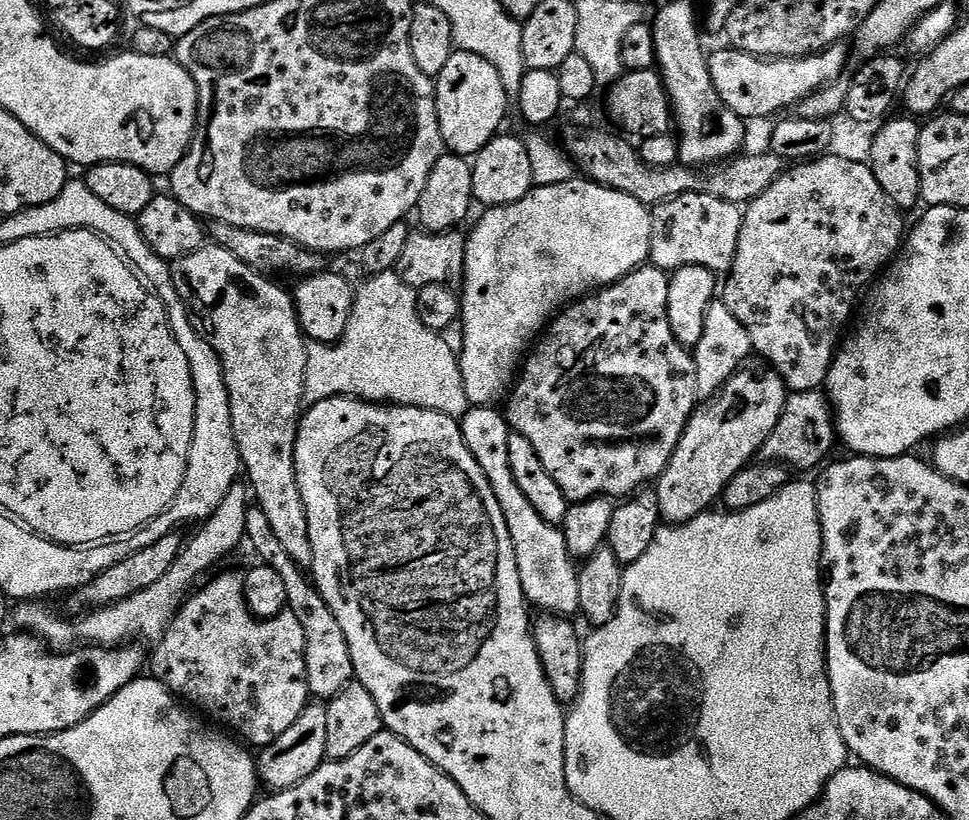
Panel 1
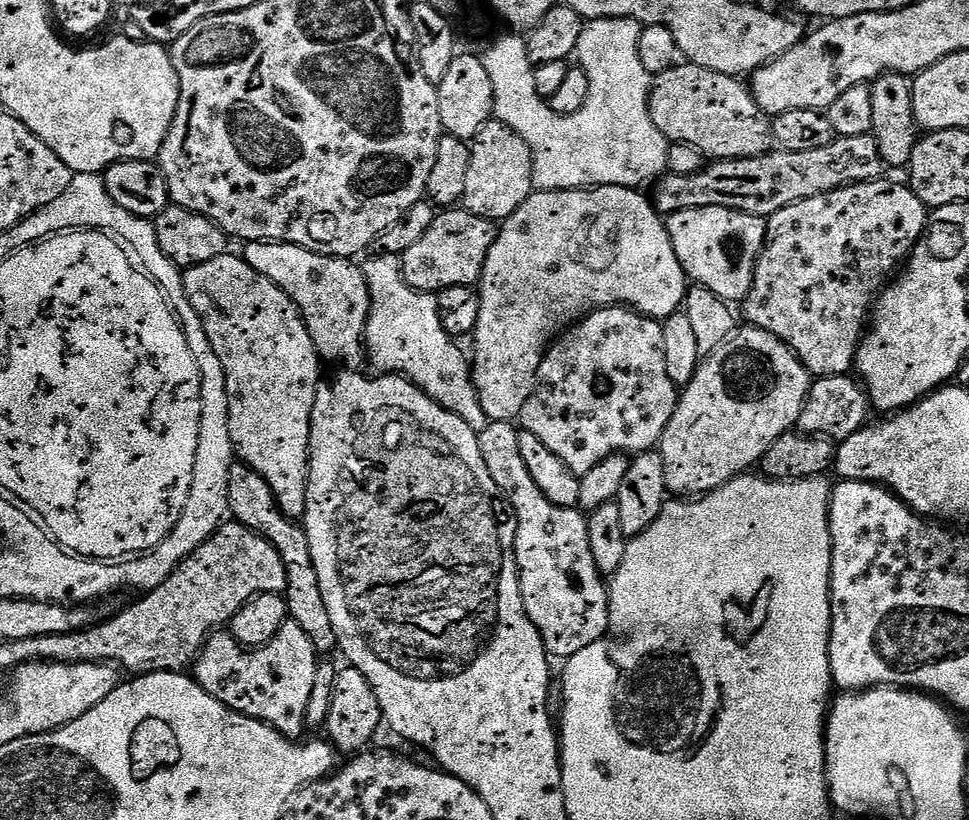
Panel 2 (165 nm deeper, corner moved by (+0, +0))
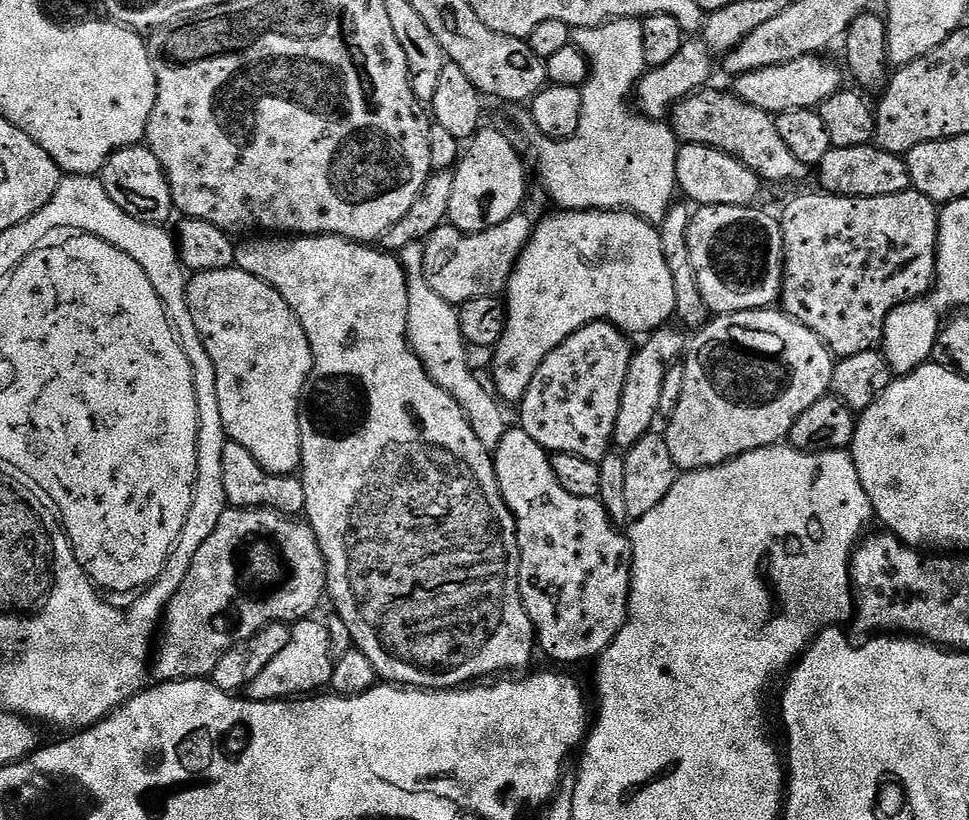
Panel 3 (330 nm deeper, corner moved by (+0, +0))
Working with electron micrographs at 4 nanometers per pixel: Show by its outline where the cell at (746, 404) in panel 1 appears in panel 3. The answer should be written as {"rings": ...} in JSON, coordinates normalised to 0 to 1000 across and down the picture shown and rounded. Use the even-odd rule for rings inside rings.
{"rings":[[[779,376],[773,380],[748,380],[732,389],[731,396],[721,401],[715,410],[718,411],[715,415],[713,411],[708,424],[708,433],[704,439],[706,450],[704,485],[700,485],[700,495],[696,500],[696,505],[688,509],[689,523],[684,523],[683,527],[687,544],[691,544],[691,559],[696,559],[698,570],[703,577],[719,576],[737,568],[745,568],[771,551],[777,551],[783,546],[793,546],[797,541],[812,538],[819,515],[824,515],[824,510],[828,510],[828,504],[831,500],[836,500],[836,495],[840,495],[840,490],[844,490],[849,483],[856,482],[861,448],[859,428],[851,422],[848,412],[844,412],[844,407],[840,407],[832,398],[828,398],[822,390],[812,385],[808,378]]]}

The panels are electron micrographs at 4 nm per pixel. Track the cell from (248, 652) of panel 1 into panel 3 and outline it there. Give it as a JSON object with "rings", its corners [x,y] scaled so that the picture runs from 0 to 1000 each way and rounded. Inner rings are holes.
{"rings":[[[319,754],[308,756],[300,762],[299,783],[295,783],[287,802],[258,832],[254,840],[257,854],[296,854],[314,851],[319,846],[329,845],[343,833],[343,812],[345,801],[342,793],[341,773],[333,755]]]}

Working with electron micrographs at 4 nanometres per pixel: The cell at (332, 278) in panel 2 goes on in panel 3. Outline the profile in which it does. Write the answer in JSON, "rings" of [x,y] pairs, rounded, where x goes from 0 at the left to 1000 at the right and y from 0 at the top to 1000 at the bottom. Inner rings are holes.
{"rings":[[[308,288],[300,290],[256,290],[253,298],[244,298],[243,326],[254,329],[281,348],[303,378],[322,428],[321,468],[316,478],[316,491],[310,504],[312,524],[312,559],[309,574],[316,593],[316,617],[313,628],[328,656],[338,696],[338,721],[345,746],[357,759],[365,789],[386,812],[393,830],[418,839],[457,841],[474,839],[495,832],[503,820],[528,822],[531,815],[541,815],[549,805],[549,794],[555,790],[553,771],[537,733],[535,700],[537,672],[533,655],[533,634],[522,617],[512,587],[508,567],[509,552],[489,529],[479,509],[477,495],[456,476],[440,456],[436,441],[421,421],[421,345],[417,326],[406,309],[381,300],[376,295],[356,293],[354,288]]]}

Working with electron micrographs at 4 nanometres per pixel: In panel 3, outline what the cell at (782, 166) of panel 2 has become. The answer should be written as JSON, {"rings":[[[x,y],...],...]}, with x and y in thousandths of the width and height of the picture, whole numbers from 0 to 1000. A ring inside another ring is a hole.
{"rings":[[[903,174],[894,178],[869,178],[857,183],[844,202],[845,228],[860,239],[910,241],[914,237],[931,237],[941,229],[936,194],[932,189],[915,185]]]}

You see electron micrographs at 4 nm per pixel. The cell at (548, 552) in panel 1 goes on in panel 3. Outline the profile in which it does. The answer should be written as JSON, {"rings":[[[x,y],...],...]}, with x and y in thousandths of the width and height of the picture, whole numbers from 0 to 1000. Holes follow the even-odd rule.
{"rings":[[[536,520],[525,521],[523,527],[518,529],[518,539],[510,548],[508,567],[512,574],[512,587],[516,594],[518,607],[522,617],[528,624],[528,630],[533,634],[533,655],[535,656],[535,671],[537,672],[537,699],[535,700],[535,715],[537,716],[537,733],[543,744],[543,749],[549,760],[549,767],[553,771],[556,794],[562,795],[570,805],[575,805],[575,811],[599,810],[602,805],[614,806],[634,783],[634,778],[642,768],[642,763],[648,756],[648,730],[650,729],[650,715],[652,713],[652,667],[647,652],[637,640],[632,638],[631,632],[625,627],[625,622],[619,616],[616,607],[592,607],[592,602],[580,598],[580,588],[576,588],[576,582],[570,572],[568,554],[547,529],[543,529]]]}

